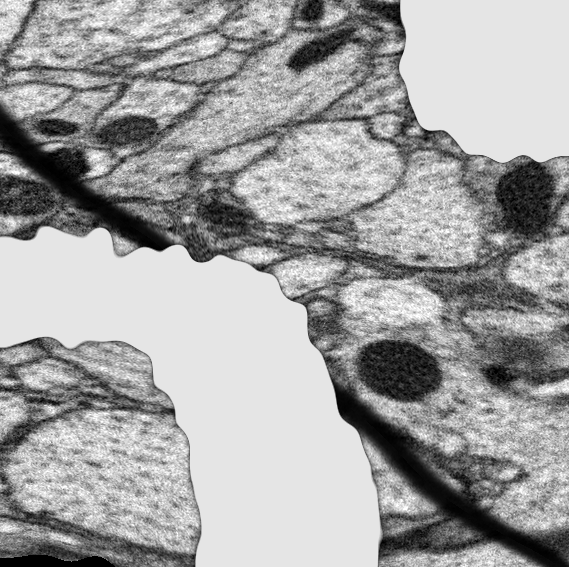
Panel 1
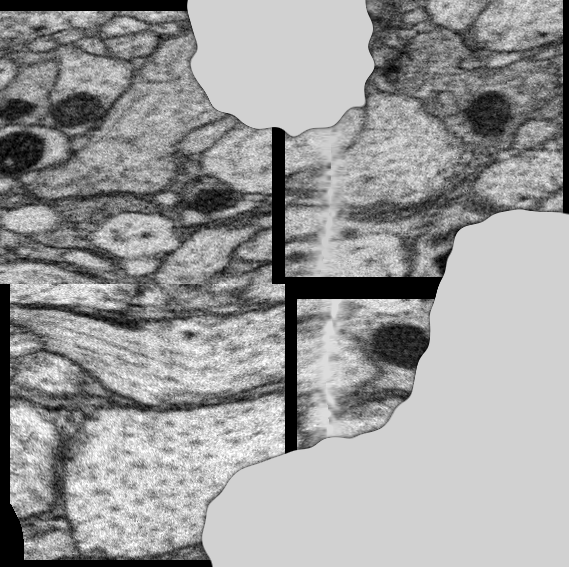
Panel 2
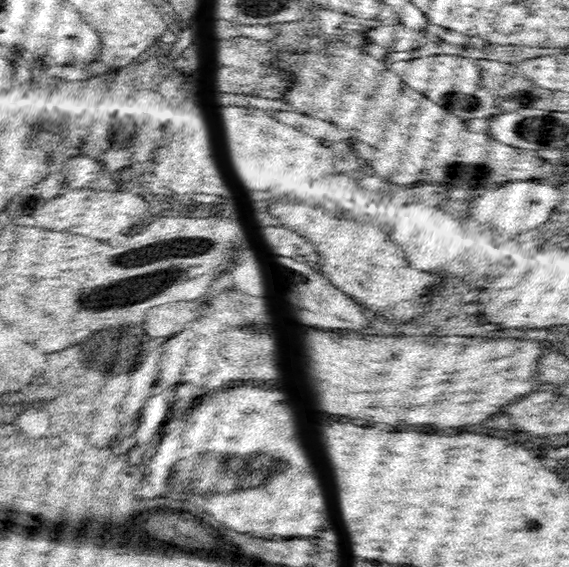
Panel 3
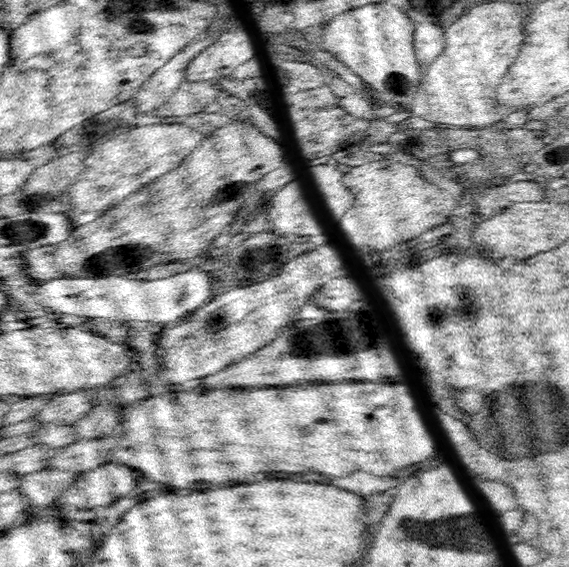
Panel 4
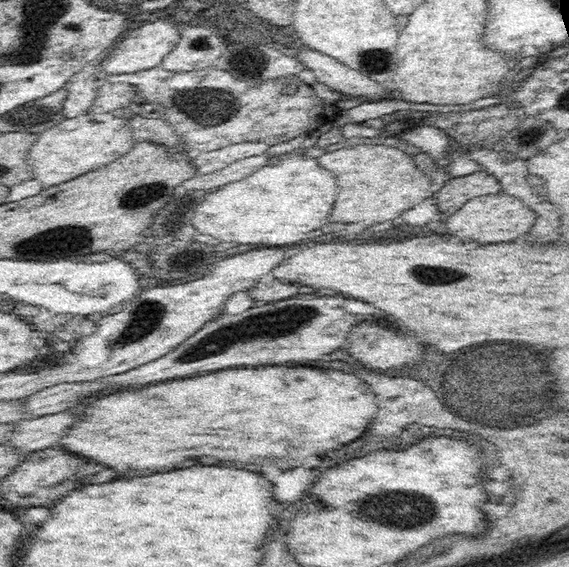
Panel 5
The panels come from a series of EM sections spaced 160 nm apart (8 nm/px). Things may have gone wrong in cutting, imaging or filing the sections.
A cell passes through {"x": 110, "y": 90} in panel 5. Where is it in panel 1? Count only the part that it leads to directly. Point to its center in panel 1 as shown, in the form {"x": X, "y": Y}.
{"x": 224, "y": 64}

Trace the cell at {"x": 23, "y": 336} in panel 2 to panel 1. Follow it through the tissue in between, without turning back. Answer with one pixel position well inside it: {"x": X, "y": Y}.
{"x": 13, "y": 355}

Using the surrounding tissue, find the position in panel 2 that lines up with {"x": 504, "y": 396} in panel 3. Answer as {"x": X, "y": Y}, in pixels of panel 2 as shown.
{"x": 97, "y": 360}

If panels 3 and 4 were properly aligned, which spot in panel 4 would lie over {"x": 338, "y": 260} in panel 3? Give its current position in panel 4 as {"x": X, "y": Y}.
{"x": 263, "y": 316}

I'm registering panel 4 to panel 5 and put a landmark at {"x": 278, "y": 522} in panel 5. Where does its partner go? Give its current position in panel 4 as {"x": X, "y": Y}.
{"x": 372, "y": 540}

